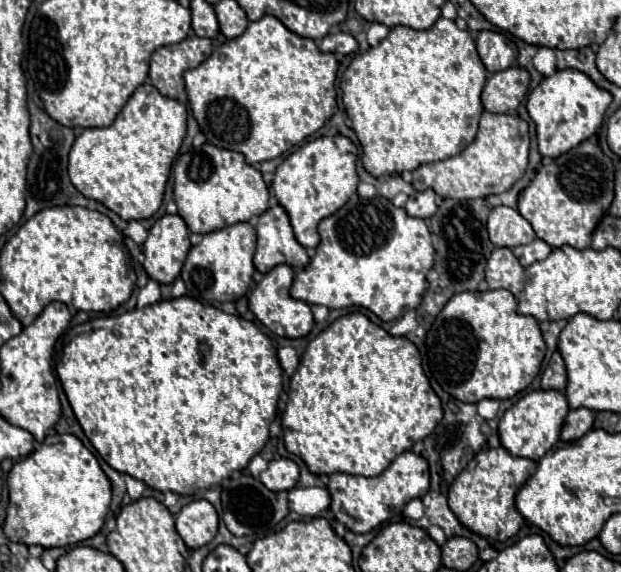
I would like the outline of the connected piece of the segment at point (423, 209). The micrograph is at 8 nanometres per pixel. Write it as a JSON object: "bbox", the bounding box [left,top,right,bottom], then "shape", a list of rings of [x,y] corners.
{"bbox":[405,189,437,219],"shape":[[[431,189],[415,193],[413,197],[409,197],[409,201],[405,203],[405,211],[411,217],[421,217],[421,219],[429,219],[435,211],[437,211],[437,203],[435,203],[435,193]]]}

